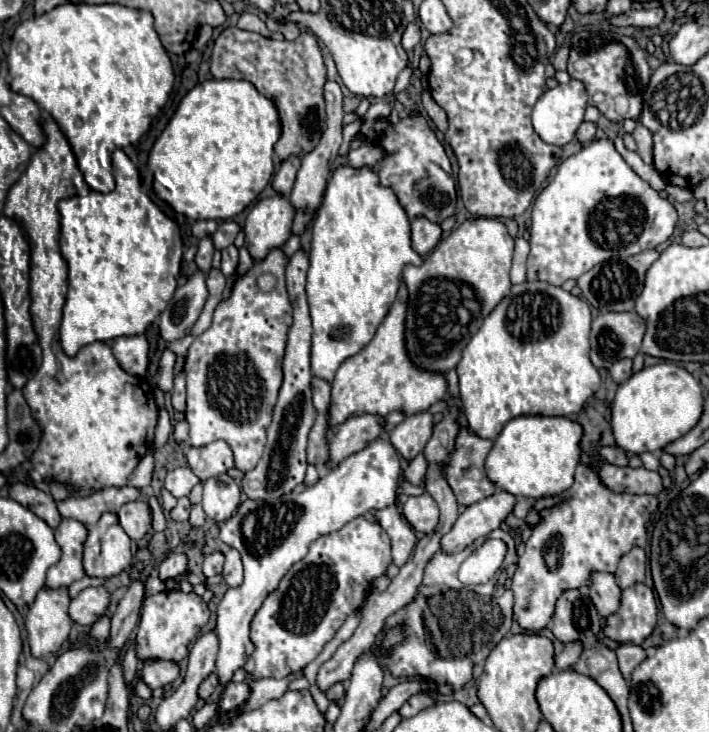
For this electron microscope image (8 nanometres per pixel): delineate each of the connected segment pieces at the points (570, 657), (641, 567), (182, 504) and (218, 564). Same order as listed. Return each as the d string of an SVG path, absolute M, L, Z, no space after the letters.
M567 644L565 650L563 650L559 656L555 656L555 666L557 666L559 670L569 670L569 668L573 668L573 666L577 664L579 654L581 654L581 646Z
M633 548L631 552L627 552L621 558L619 568L615 572L615 580L621 586L621 590L631 588L637 582L645 582L645 568L647 568L647 556L643 548Z
M179 498L177 506L171 510L171 518L173 518L175 522L183 522L183 520L189 518L189 510L191 510L189 498Z
M215 552L215 554L209 554L203 562L203 574L207 578L213 578L217 574L223 572L223 554L221 552Z

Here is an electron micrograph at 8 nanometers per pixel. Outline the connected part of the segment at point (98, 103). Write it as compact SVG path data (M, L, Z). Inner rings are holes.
M61 4L21 22L13 34L7 62L11 90L33 98L57 120L77 156L85 182L101 194L115 190L112 152L139 142L167 103L175 82L171 60L153 28L153 16L121 4Z

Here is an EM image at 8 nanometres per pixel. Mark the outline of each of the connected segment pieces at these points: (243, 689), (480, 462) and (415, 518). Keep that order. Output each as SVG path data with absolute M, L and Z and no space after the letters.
M231 682L225 688L219 706L221 706L221 710L233 710L233 708L241 706L247 698L249 698L249 686L247 686L247 682L241 682L241 684Z
M465 426L459 428L453 452L441 462L443 474L445 474L445 478L447 478L447 482L449 482L449 486L451 486L451 490L453 490L453 494L455 494L459 504L471 506L473 502L479 502L479 500L483 500L483 498L487 498L487 496L491 496L495 492L497 486L485 474L485 458L489 454L491 446L493 446L493 440L481 438L481 436L473 434Z
M427 492L421 496L409 496L401 506L401 512L413 530L423 534L429 534L439 522L439 506Z

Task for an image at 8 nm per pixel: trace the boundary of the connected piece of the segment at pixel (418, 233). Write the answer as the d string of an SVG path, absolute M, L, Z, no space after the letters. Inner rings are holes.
M415 218L411 222L411 242L413 242L413 250L419 256L427 256L439 242L443 230L439 224L429 222L427 218Z

